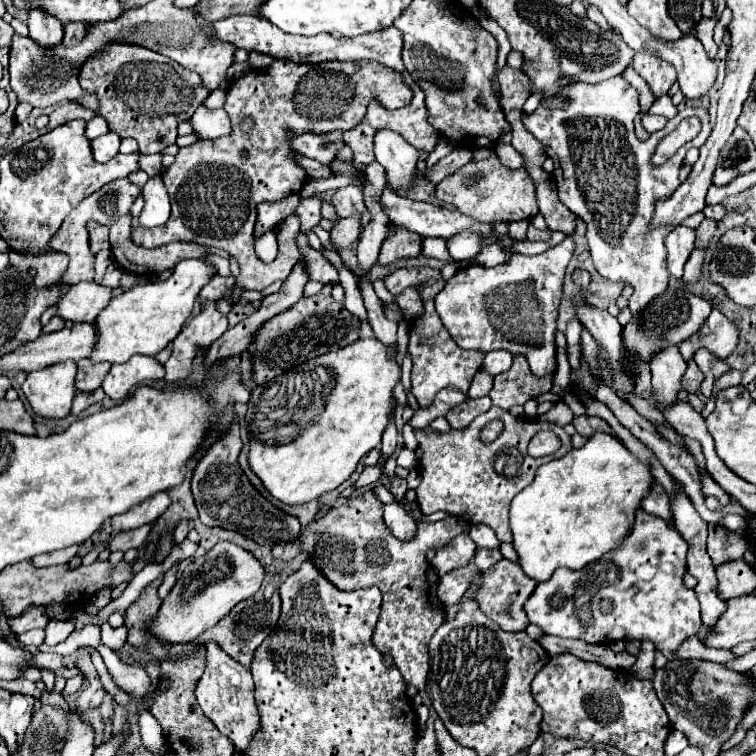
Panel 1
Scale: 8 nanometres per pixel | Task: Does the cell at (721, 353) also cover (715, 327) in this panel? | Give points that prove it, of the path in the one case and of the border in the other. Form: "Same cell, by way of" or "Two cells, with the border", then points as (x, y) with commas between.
Same cell, by way of (721, 340)

